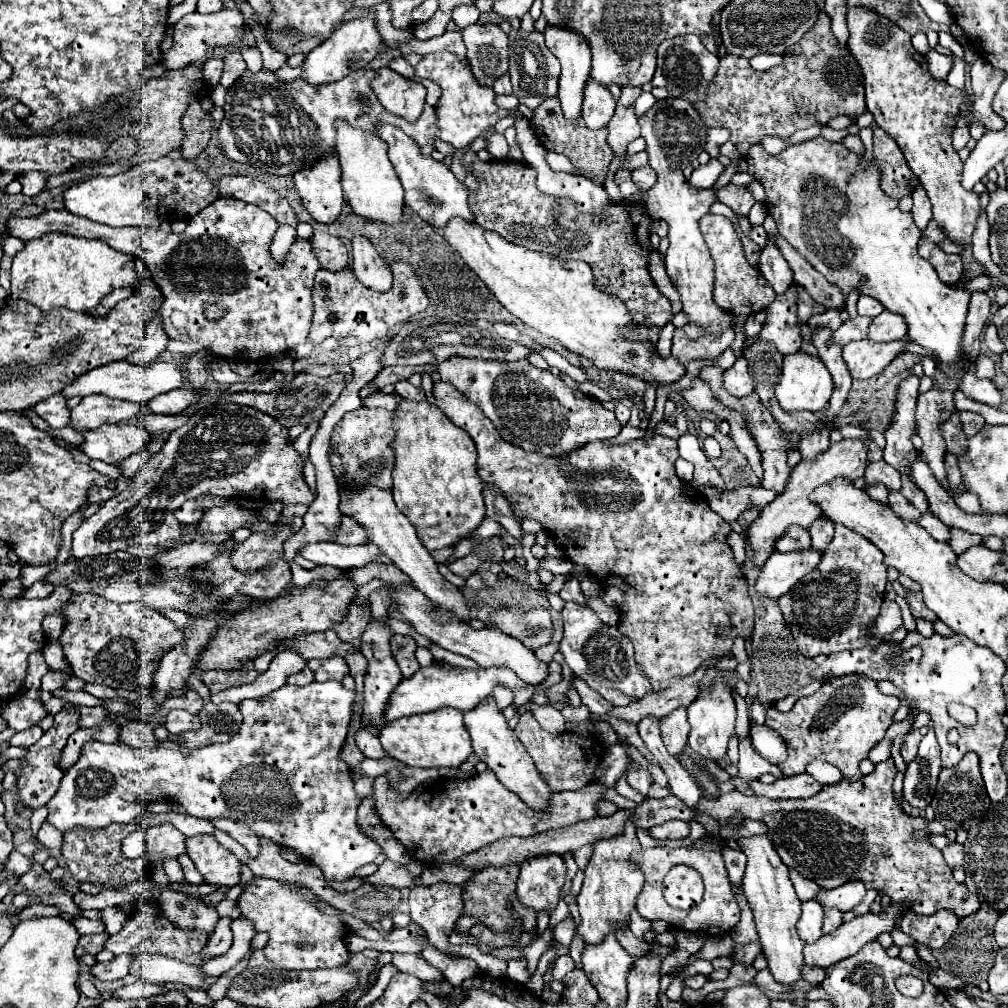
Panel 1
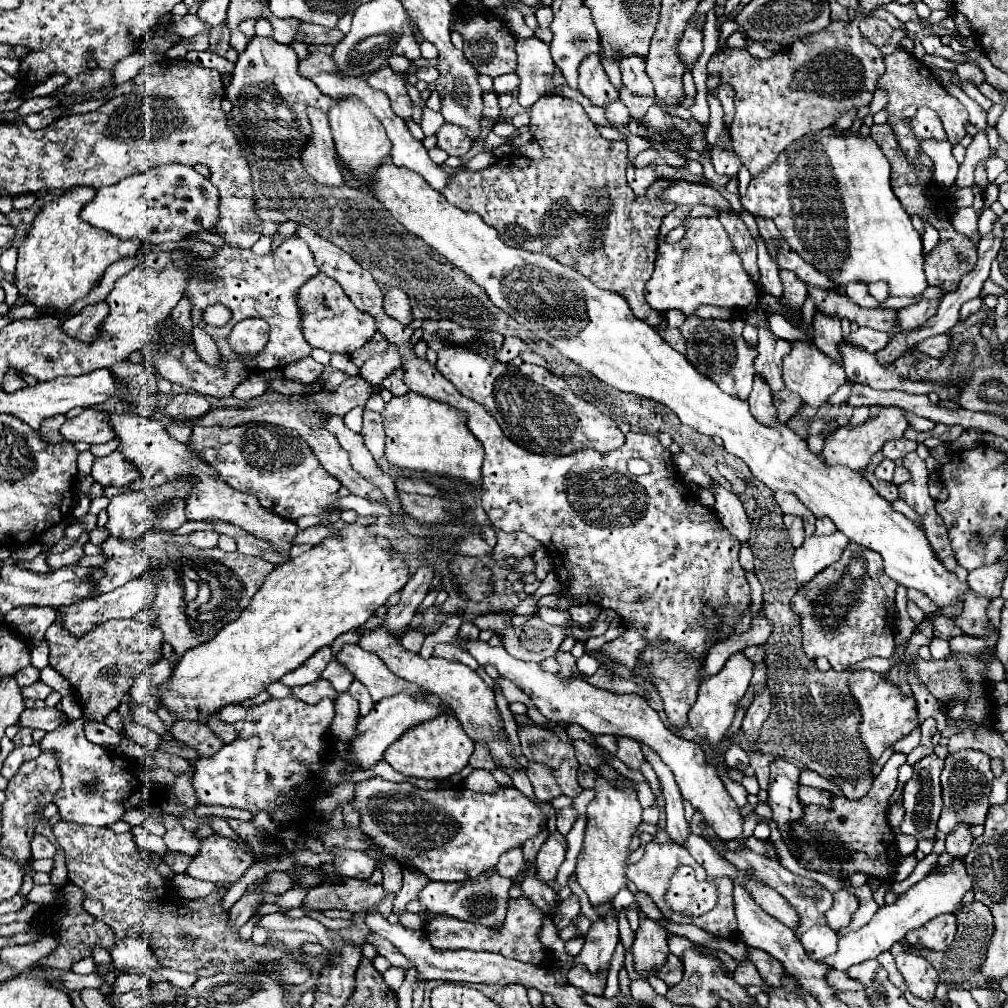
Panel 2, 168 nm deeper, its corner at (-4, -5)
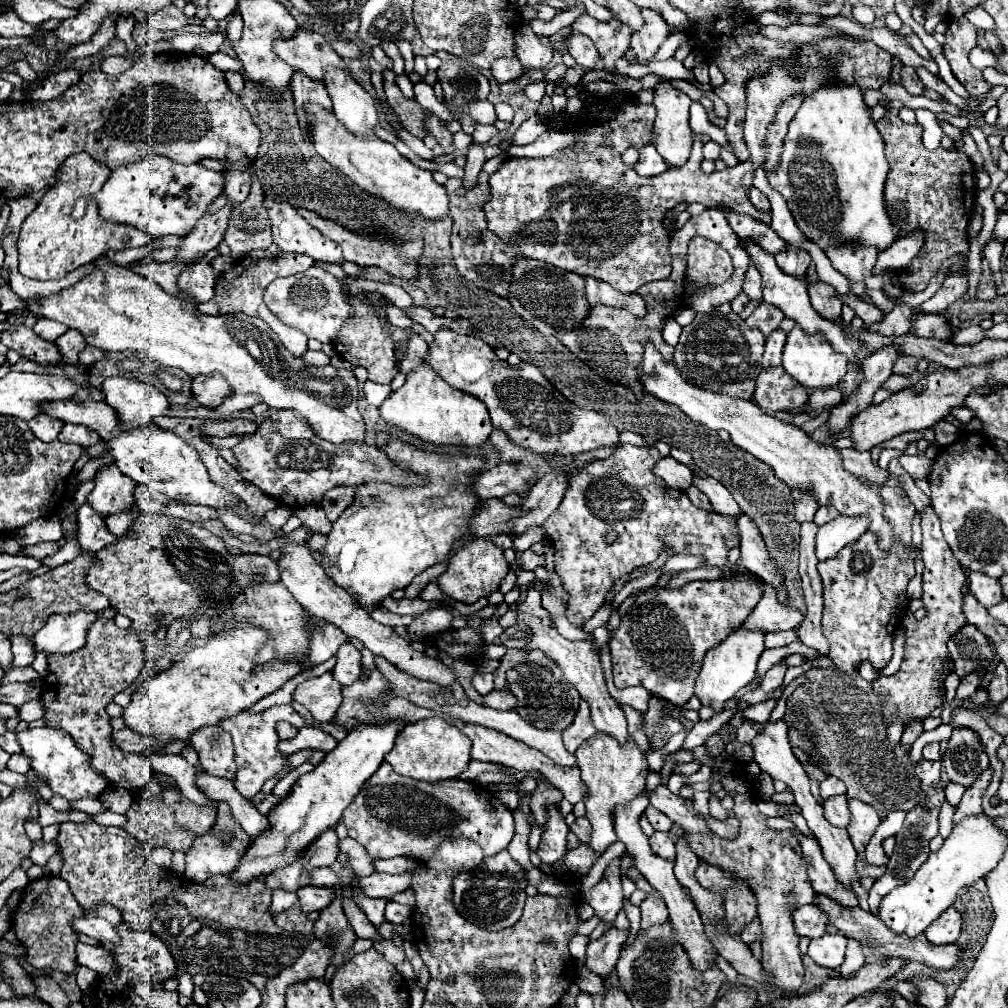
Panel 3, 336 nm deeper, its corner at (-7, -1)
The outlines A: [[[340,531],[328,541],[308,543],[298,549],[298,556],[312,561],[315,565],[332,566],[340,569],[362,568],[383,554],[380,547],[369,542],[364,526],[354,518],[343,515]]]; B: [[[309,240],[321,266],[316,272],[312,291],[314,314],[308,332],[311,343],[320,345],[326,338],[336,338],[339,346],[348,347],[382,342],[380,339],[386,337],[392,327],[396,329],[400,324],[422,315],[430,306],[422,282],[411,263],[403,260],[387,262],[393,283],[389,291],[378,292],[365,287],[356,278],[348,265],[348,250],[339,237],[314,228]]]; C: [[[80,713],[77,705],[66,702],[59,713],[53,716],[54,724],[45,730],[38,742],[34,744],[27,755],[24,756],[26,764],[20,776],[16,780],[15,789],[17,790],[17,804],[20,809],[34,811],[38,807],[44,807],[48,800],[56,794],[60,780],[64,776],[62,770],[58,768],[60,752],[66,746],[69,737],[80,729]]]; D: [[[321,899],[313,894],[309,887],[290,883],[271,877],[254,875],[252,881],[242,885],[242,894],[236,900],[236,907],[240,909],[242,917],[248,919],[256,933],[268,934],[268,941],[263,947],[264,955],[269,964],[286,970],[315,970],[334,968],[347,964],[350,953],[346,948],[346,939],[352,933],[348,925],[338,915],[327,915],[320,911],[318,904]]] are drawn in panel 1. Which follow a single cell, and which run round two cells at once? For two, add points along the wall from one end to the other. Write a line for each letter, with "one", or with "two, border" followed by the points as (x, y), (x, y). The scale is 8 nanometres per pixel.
A: two, border (331, 540), (344, 545), (369, 542)
B: two, border (349, 267), (341, 270), (321, 268)
C: one
D: one

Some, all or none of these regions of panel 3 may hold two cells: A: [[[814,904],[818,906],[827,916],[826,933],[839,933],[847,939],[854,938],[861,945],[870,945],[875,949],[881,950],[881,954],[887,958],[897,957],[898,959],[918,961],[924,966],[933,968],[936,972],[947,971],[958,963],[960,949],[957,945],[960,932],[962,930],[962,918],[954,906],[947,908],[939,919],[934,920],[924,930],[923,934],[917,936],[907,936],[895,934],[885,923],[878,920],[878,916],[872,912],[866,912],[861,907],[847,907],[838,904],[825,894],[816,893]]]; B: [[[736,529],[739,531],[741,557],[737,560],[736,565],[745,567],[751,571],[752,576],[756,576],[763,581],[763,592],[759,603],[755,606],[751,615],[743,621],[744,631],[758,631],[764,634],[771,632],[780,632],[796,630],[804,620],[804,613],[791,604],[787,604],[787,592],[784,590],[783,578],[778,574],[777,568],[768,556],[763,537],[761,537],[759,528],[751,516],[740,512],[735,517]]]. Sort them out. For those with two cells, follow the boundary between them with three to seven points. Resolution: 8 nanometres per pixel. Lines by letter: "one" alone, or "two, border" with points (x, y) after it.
A: two, border (924, 933), (932, 943), (945, 944), (954, 942), (956, 944)
B: two, border (763, 582), (768, 583), (776, 591), (776, 598), (782, 604), (786, 604)

